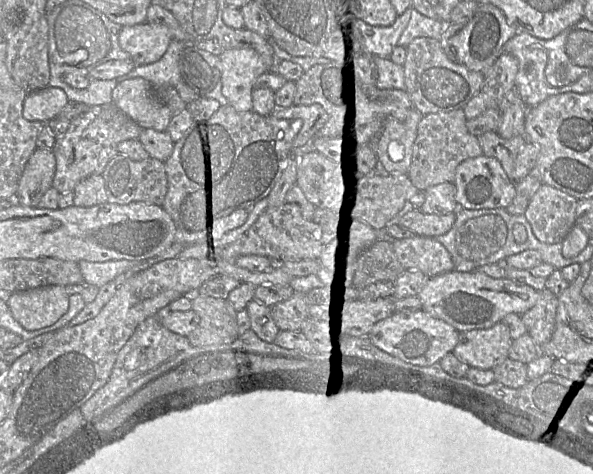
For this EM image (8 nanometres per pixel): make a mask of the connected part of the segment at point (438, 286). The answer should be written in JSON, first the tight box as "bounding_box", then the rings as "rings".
{"bounding_box":[417,270,539,333],"rings":[[[454,270],[428,278],[417,296],[423,311],[445,321],[461,333],[488,329],[509,313],[525,313],[535,305],[539,292],[526,284],[515,283],[507,278],[492,278],[478,271]]]}

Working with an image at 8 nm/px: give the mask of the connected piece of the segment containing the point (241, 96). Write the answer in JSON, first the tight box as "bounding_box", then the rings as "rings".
{"bounding_box":[219,48,270,111],"rings":[[[252,48],[224,49],[219,55],[222,93],[237,111],[253,110],[252,92],[257,78],[270,71],[263,56]]]}

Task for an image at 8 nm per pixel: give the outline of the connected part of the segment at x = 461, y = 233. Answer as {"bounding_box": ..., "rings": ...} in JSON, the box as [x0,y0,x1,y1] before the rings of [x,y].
{"bounding_box":[456,214,507,261],"rings":[[[488,214],[471,218],[457,231],[456,249],[461,257],[476,261],[498,251],[507,237],[507,226],[501,216]]]}

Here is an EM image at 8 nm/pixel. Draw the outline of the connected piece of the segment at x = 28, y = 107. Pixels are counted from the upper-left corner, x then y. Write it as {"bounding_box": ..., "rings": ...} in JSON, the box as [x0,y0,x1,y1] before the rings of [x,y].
{"bounding_box":[22,86,68,124],"rings":[[[48,86],[26,95],[22,116],[28,121],[46,124],[57,117],[67,102],[68,98],[62,89]]]}

